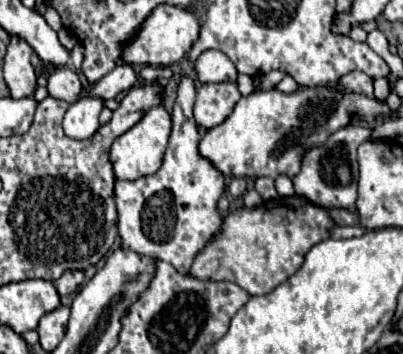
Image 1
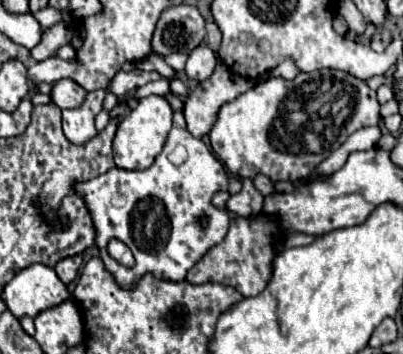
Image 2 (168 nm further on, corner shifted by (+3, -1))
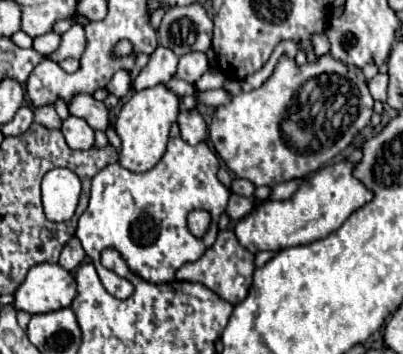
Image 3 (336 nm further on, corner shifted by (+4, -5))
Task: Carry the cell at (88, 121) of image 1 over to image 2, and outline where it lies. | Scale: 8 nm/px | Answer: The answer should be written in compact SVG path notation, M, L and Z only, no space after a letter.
M103 89L91 91L79 107L63 111L63 133L71 143L81 145L95 137L95 117L103 109L104 99Z

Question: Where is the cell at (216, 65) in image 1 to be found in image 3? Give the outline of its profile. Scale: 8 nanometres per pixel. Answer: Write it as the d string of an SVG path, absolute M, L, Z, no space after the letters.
M186 53L178 61L178 79L196 83L208 71L208 59L204 53Z

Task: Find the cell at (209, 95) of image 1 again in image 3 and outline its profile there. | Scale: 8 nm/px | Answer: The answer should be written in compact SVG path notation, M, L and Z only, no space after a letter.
M180 111L178 127L180 137L190 145L196 145L206 139L206 123L198 111Z

